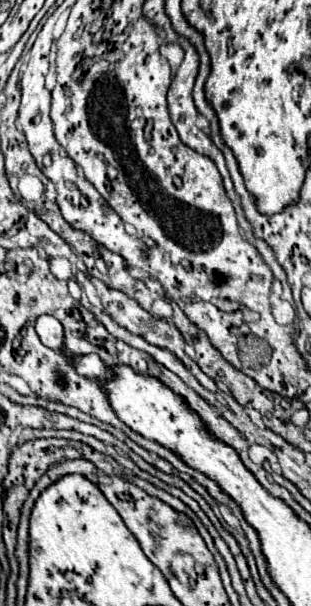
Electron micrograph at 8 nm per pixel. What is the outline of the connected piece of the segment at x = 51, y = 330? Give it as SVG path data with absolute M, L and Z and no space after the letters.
M51 315L38 317L35 330L41 342L51 349L62 349L64 343L64 331L61 323Z

